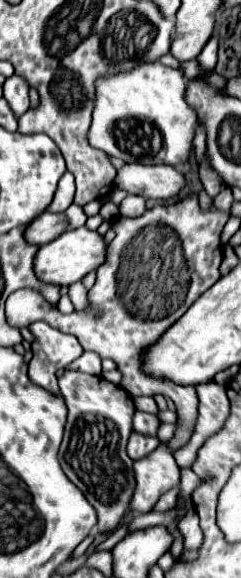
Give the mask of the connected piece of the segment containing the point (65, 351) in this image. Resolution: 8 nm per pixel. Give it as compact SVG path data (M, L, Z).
M32 324L30 330L34 332L36 342L32 344L34 358L28 364L28 376L34 384L58 396L56 372L74 362L84 350L74 336L60 332L50 324Z

